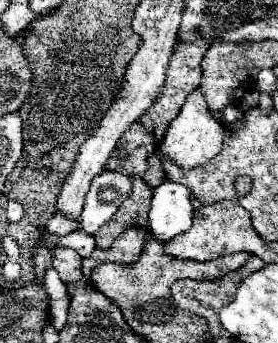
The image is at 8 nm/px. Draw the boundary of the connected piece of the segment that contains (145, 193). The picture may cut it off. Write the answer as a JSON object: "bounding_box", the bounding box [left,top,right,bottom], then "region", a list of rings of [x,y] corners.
{"bounding_box":[94,174,152,250],"region":[[[130,174],[128,178],[132,182],[132,192],[128,200],[118,208],[116,216],[112,216],[112,220],[100,232],[94,234],[96,246],[102,250],[110,248],[124,230],[130,230],[134,226],[148,228],[148,204],[152,198],[152,188],[146,186],[140,176]]]}

